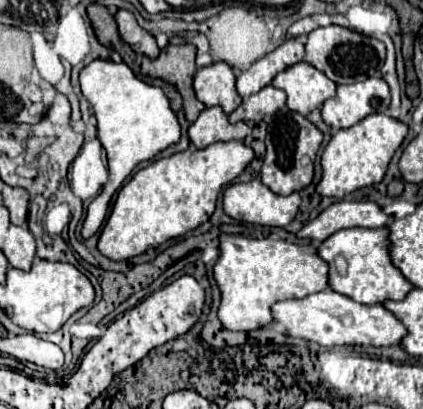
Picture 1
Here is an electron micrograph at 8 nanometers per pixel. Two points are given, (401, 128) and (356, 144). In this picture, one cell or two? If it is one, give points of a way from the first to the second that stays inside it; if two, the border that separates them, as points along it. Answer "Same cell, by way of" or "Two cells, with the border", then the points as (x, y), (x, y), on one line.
Same cell, by way of (380, 142)

